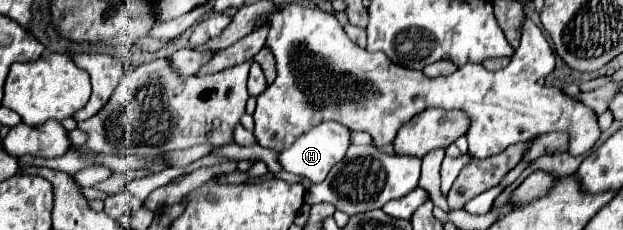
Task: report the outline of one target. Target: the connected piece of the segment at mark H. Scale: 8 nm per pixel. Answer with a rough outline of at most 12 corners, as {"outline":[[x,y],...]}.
{"outline":[[325,121],[279,161],[321,183],[351,147],[351,129]]}

